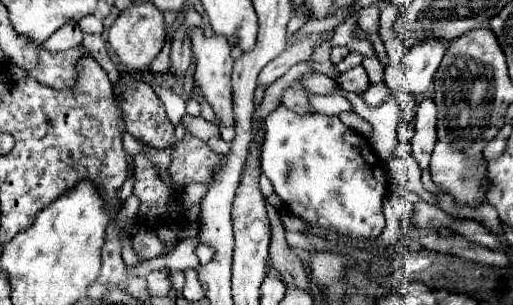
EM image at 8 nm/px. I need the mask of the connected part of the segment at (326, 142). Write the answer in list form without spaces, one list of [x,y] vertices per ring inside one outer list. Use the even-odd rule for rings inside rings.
[[[283,105],[265,117],[261,171],[295,217],[311,225],[335,229],[343,235],[339,239],[341,245],[355,249],[345,237],[375,239],[383,231],[383,197],[387,193],[387,175],[383,167],[383,161],[369,141],[353,133],[339,117],[325,117],[319,113],[301,117]]]

